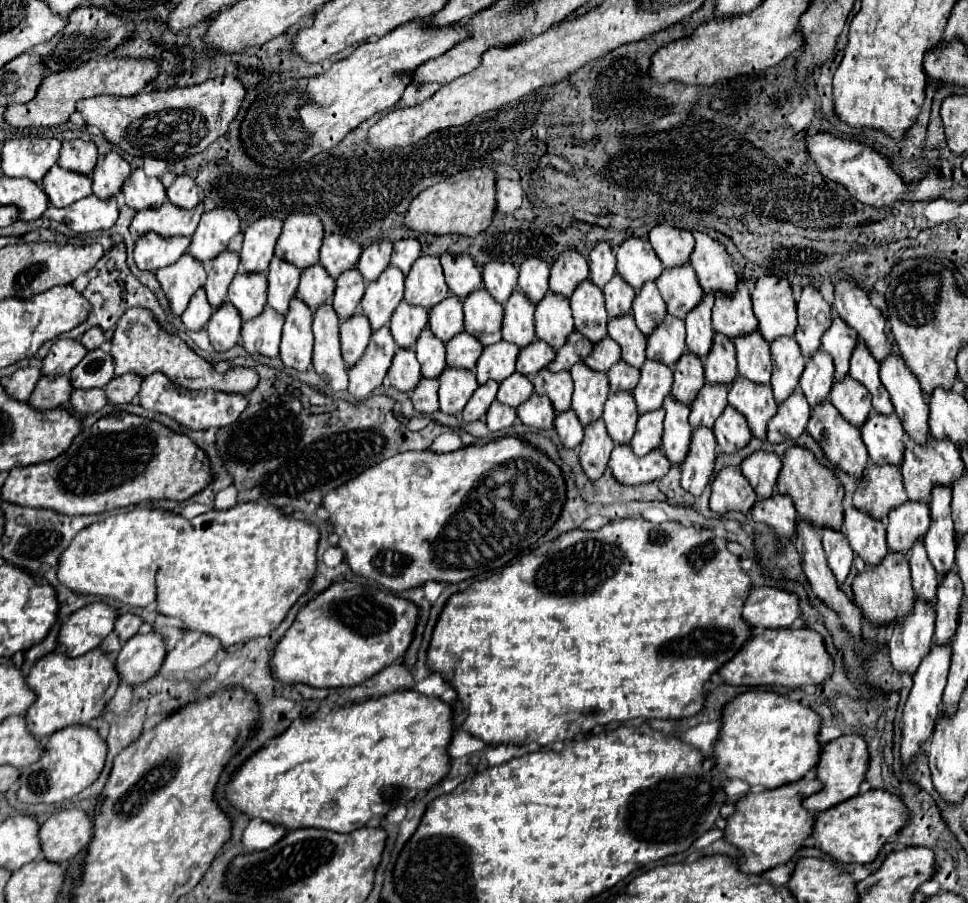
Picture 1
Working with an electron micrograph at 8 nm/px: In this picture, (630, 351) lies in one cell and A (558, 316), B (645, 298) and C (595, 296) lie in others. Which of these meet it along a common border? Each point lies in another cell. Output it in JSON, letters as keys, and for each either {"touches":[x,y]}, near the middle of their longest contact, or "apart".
{"A":"apart","B":{"touches":[637,326]},"C":{"touches":[606,327]}}

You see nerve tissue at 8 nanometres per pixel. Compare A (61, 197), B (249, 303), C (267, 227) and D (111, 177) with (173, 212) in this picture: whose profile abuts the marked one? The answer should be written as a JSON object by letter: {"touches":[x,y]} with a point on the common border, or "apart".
{"A":"apart","B":"apart","C":"apart","D":"apart"}

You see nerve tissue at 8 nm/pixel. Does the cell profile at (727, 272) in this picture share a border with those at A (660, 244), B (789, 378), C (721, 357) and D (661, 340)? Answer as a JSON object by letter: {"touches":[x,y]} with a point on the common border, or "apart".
{"A":{"touches":[693,246]},"B":"apart","C":"apart","D":"apart"}

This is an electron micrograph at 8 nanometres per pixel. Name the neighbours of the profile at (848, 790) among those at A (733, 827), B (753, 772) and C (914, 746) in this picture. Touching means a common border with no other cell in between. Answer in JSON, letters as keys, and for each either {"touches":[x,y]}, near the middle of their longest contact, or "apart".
{"A":{"touches":[813,794]},"B":{"touches":[819,757]},"C":"apart"}

